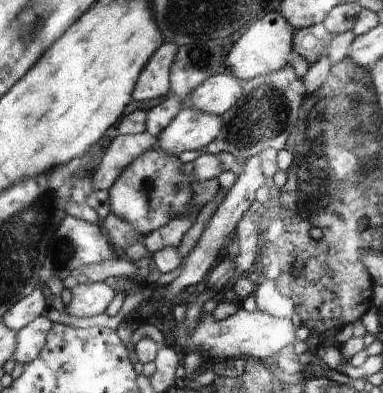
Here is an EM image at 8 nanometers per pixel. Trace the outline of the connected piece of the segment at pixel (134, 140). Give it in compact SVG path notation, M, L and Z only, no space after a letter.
M146 131L140 134L119 134L108 146L101 161L94 163L91 191L109 191L122 171L147 150L157 146L158 139Z

